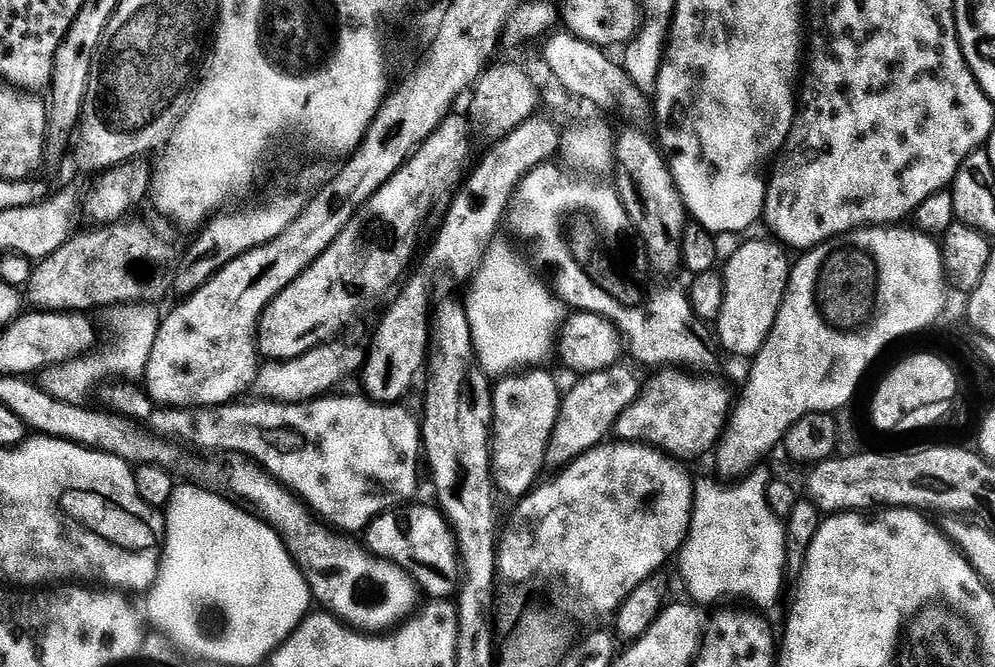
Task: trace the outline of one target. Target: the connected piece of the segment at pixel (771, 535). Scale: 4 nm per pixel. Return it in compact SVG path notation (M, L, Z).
M744 478L741 484L736 484L733 488L724 488L719 492L716 488L708 488L704 493L697 495L694 500L694 507L690 517L690 525L688 536L683 541L682 547L679 549L678 558L680 556L680 576L684 579L684 584L688 587L688 592L700 604L708 604L714 600L720 599L722 596L741 596L744 600L749 600L749 605L755 606L757 609L765 610L764 608L772 608L776 604L776 599L780 596L780 591L784 588L784 572L786 573L786 565L788 562L787 542L785 540L785 525L782 523L781 517L774 514L774 510L768 508L768 501L761 498L759 495L752 496L752 491L755 490L756 484L752 478Z

